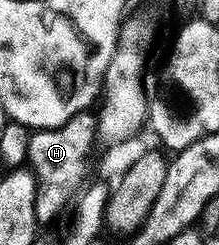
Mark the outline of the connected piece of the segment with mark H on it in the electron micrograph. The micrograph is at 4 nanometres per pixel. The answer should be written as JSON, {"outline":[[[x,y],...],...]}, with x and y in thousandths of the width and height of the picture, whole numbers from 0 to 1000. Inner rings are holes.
{"outline":[[[402,453],[356,461],[279,518],[146,539],[132,567],[123,673],[160,710],[160,898],[183,922],[215,918],[283,861],[315,804],[384,759],[379,718],[397,706],[397,653],[416,600],[438,596],[438,465]]]}

